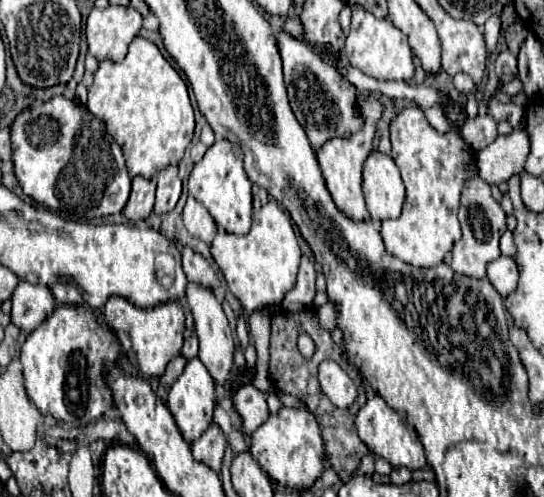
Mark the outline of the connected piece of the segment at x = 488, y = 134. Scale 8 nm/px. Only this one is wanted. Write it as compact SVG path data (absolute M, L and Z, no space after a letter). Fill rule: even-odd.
M478 115L471 121L467 119L467 123L464 123L461 136L473 151L481 151L495 141L497 137L496 121L489 115Z

